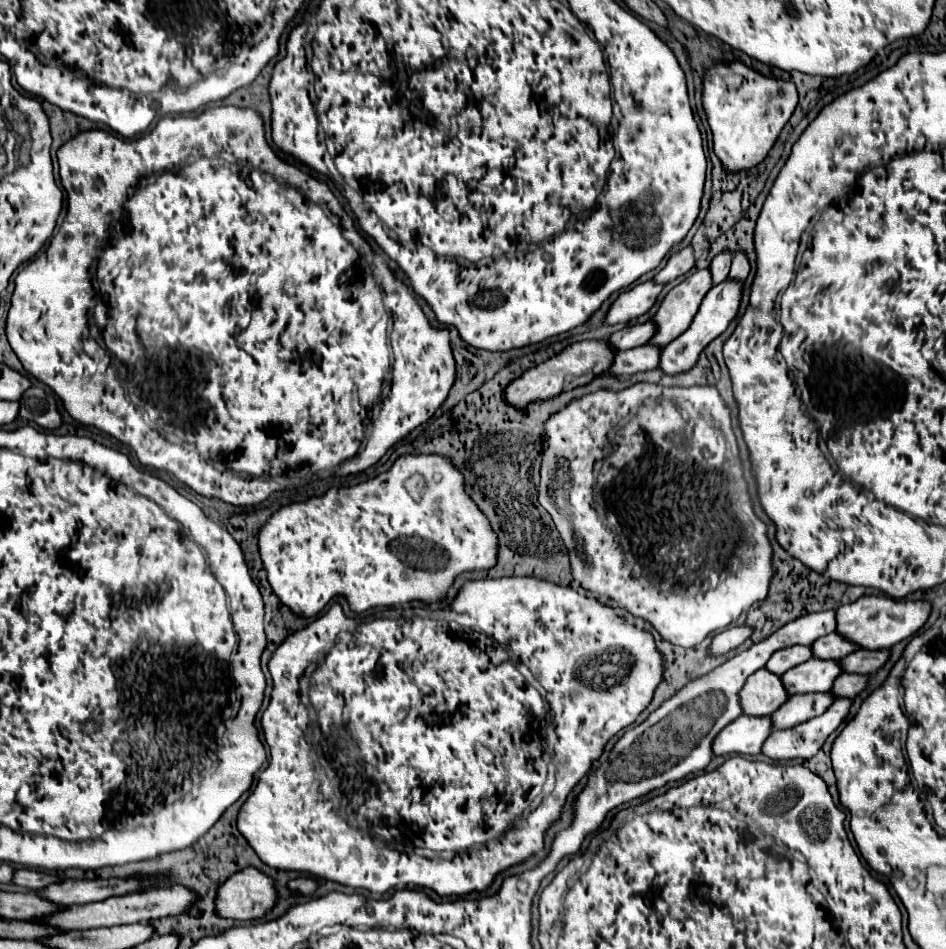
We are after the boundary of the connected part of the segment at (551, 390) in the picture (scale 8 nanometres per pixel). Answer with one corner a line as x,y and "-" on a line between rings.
585,340
585,342
571,344
557,356
549,358
543,364
537,364
535,368
527,370
521,378
513,380
507,386
507,402
515,404
515,408
525,408
525,404
531,400
551,398
551,396
557,396
559,392
573,390
577,386
585,386
595,376
607,372
613,364
613,358
615,358
615,350
607,340

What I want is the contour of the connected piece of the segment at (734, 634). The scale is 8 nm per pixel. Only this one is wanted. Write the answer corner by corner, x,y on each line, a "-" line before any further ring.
745,624
723,630
721,634
717,634
713,638
711,654
723,654
723,652
729,652
729,650
741,646
747,638
751,638
751,632
753,632
753,628
751,626
745,626

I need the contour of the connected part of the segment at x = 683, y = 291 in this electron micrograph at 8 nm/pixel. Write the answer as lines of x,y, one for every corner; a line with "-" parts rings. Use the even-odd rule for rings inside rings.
705,268
697,270
681,284
677,284
673,290
669,290
657,314
653,316
659,330
651,338
651,342
665,346
673,342
677,336
681,336
691,326
691,320
697,314
699,304
711,286
713,286
711,270

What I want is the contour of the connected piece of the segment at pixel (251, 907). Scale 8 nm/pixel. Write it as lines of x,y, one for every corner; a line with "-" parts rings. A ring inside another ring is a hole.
247,866
243,870
235,872
233,876
229,876
219,886
219,892
215,896
215,914
219,918
249,922
249,920
257,920
257,918
267,916
275,908
277,900
279,900
279,894
277,894
277,888
275,888
275,880
261,870

